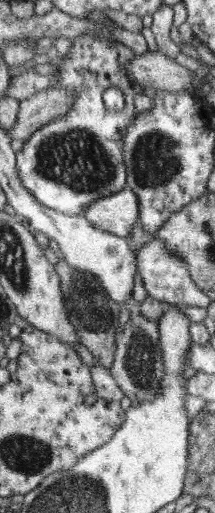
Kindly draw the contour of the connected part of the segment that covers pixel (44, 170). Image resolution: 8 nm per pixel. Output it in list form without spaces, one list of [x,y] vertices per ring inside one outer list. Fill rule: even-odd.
[[[86,34],[72,39],[70,52],[60,58],[63,62],[57,75],[61,75],[61,82],[51,89],[66,90],[74,96],[73,107],[64,118],[53,120],[31,134],[22,151],[16,154],[21,184],[46,208],[79,216],[91,202],[111,196],[126,186],[122,138],[136,115],[135,94],[143,94],[146,90],[124,76],[124,68],[133,57],[129,46],[111,38],[101,38],[100,34]],[[109,88],[117,88],[123,93],[125,108],[121,112],[109,110],[103,103],[103,94]]]

